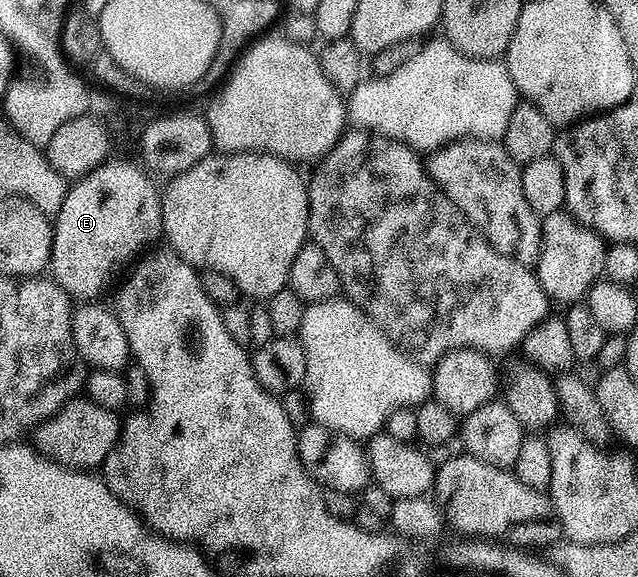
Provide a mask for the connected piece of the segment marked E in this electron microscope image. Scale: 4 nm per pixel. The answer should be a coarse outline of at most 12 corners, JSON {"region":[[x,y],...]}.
{"region":[[115,158],[69,185],[50,274],[99,299],[164,229],[158,186]]}

